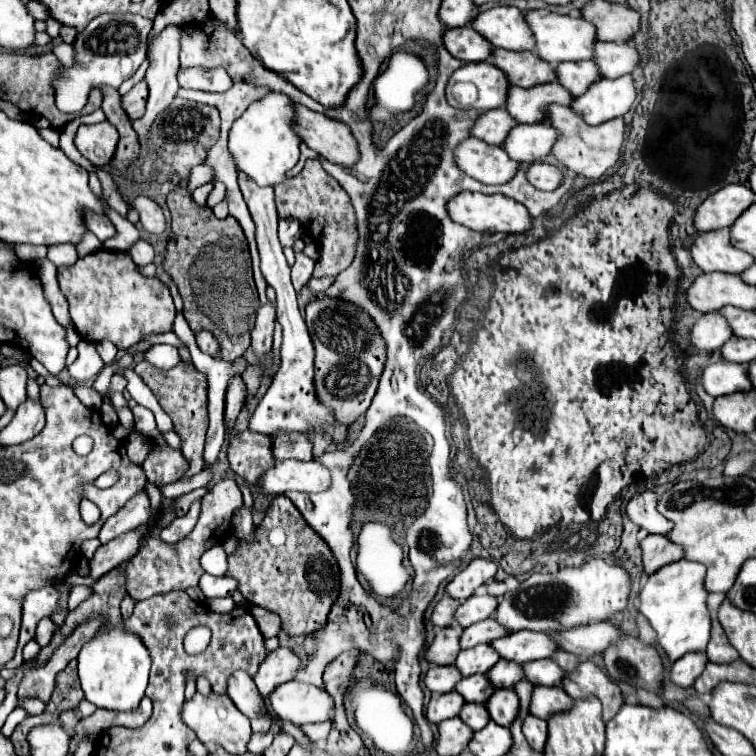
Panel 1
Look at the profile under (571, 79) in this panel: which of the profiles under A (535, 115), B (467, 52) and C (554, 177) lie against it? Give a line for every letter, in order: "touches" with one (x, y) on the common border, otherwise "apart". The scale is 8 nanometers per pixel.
A: touches (565, 88)
B: apart
C: apart

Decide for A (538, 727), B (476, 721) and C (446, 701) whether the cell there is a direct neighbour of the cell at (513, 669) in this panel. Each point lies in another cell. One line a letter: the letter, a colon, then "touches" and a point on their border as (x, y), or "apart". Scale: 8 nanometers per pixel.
A: apart
B: apart
C: apart

